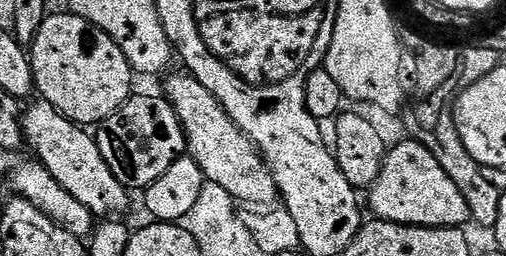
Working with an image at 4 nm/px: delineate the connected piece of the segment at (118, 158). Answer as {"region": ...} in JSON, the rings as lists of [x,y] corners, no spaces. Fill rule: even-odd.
{"region":[[[130,95],[115,114],[102,120],[95,128],[95,139],[99,154],[103,154],[103,162],[111,166],[111,174],[115,174],[124,188],[130,190],[148,188],[155,178],[160,178],[170,168],[171,162],[187,152],[185,128],[164,95],[137,95]]]}

